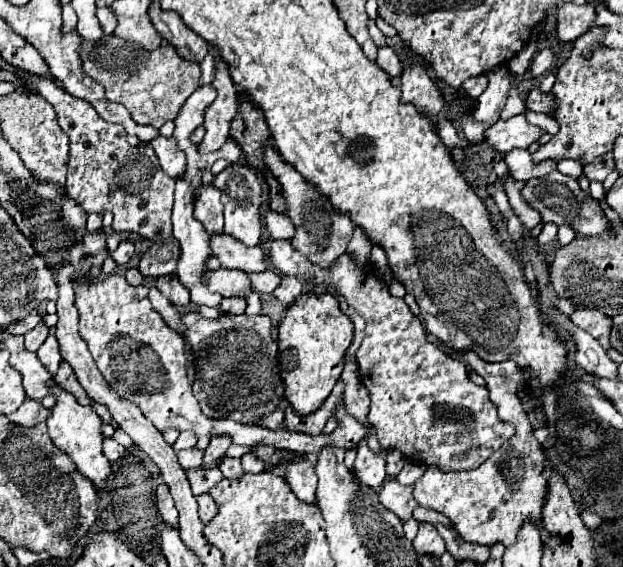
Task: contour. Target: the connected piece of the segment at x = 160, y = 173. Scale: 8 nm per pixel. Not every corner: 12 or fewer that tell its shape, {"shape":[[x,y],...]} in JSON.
{"shape":[[30,78],[70,138],[66,192],[116,232],[172,238],[174,184],[150,146]]}

